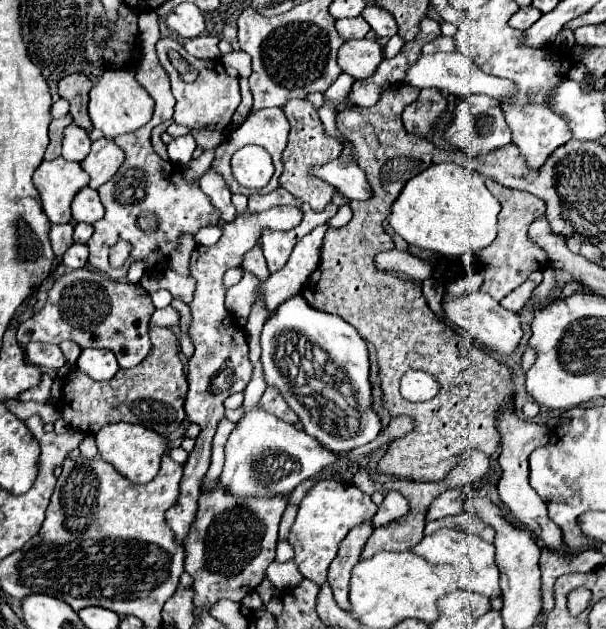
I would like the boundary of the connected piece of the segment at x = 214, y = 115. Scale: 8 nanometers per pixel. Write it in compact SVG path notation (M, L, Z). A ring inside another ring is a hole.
M161 38L157 42L157 56L161 66L169 72L171 76L171 92L177 100L175 104L175 114L173 114L173 122L187 126L187 128L211 128L211 130L225 130L231 122L231 116L235 112L235 108L241 102L241 94L239 94L239 82L235 78L231 78L223 64L217 60L199 60L191 54L187 54L187 50L175 40L175 38ZM169 50L177 50L189 64L193 64L199 70L199 76L193 84L187 84L181 80L181 76L177 74L177 70L173 68L173 64L167 58Z

